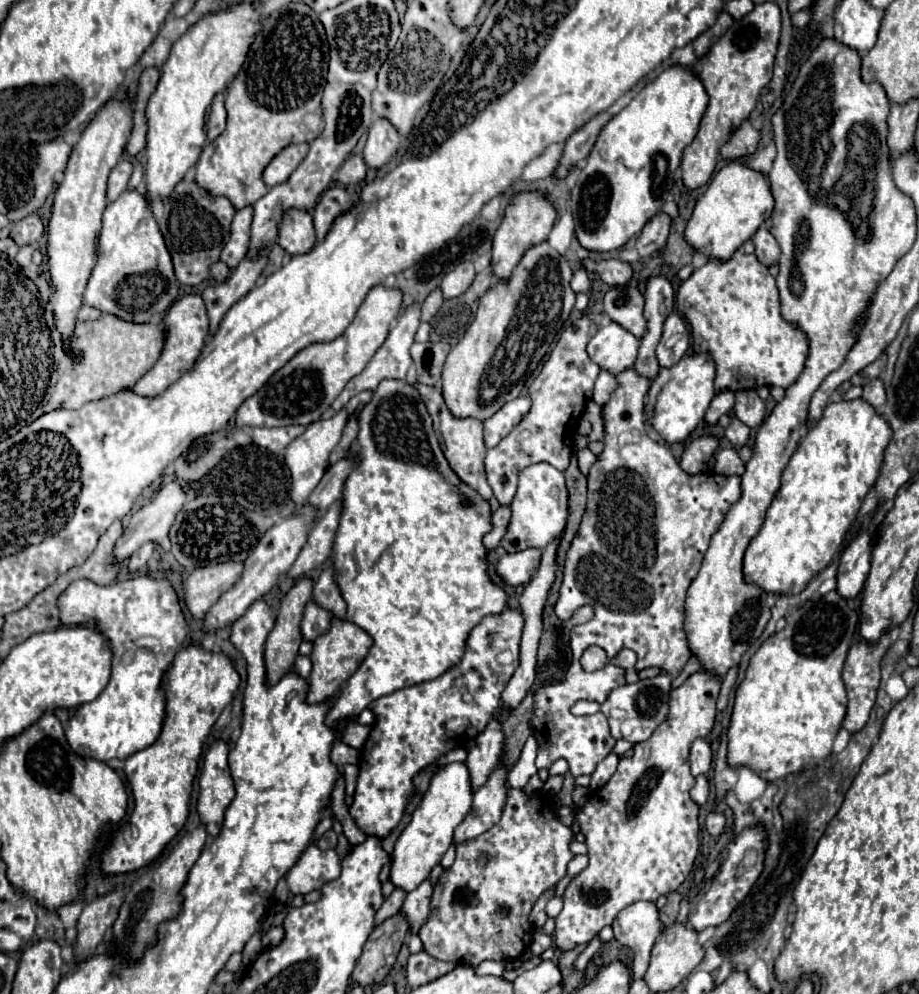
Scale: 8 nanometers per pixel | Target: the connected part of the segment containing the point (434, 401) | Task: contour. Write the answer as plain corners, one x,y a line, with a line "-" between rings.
413,383
413,387
417,387
431,419
433,419
433,429
437,433
439,445
451,465
451,469
459,475
459,479
467,485
471,485
475,491
479,491
485,499
491,497
491,487
485,479
485,469
483,469
483,459
485,459
485,443
483,443
483,423
479,419
457,419
455,415
451,415
451,411
445,407
445,399
441,395
439,387
425,387
421,383

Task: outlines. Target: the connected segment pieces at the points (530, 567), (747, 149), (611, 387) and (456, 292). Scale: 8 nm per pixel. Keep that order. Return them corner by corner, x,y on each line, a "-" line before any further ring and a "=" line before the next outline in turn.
537,547
507,553
497,563
497,575
501,575
509,585
525,585
529,583
529,577
537,573
537,563
541,563
541,549
=
745,119
739,129
735,129
729,137
729,141
721,147
721,157
727,161
751,155
757,149
759,143
759,131
751,125
749,119
=
601,371
599,377
597,377
597,381
595,381
593,401
599,403
599,405
605,405
605,403
611,399
611,395
613,395
613,391
615,391
617,387
619,387
617,377
615,377
613,373
609,373
609,371
=
471,261
459,263
449,275
445,275
445,279
443,279
443,283
441,283
443,297
445,297
445,299
451,299
451,297
463,295
463,293
469,289
469,285
473,283
473,279
475,279
473,263
471,263

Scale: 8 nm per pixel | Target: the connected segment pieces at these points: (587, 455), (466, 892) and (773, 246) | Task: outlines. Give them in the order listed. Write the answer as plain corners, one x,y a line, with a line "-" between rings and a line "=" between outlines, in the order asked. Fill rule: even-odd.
585,447
583,451
579,451
577,457
579,457
579,467
581,467
581,473
583,473
583,475
587,475
589,469
591,469
591,465
597,463
597,455
593,455
587,447
=
511,789
507,809
501,821
479,837
457,845
457,857
453,865
441,873
435,885
429,919
419,929
423,949
431,957
457,965
463,963
477,967
487,959
513,961
529,949
533,939
533,925
529,921
529,913
537,899
565,877
567,863
575,857
569,849
569,843
573,841
573,831
571,827
559,823
555,811
557,807
551,795
527,795
521,789
=
761,225
757,229
757,233
753,235
753,243
755,243
755,255
763,265
775,265
779,261
781,249
779,243
775,241
775,237
769,233
769,229
765,225

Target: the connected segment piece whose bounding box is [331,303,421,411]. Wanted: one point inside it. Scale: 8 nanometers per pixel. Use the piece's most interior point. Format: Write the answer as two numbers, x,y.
392,361

